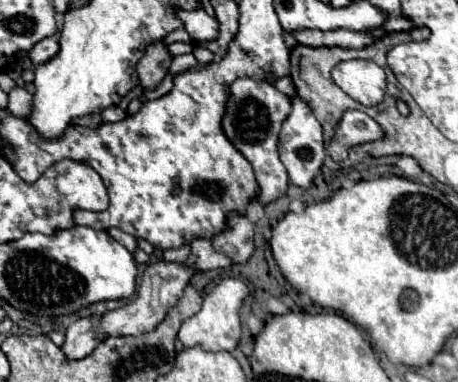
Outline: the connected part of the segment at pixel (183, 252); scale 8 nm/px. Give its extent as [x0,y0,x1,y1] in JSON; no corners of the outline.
[162,245,190,263]

